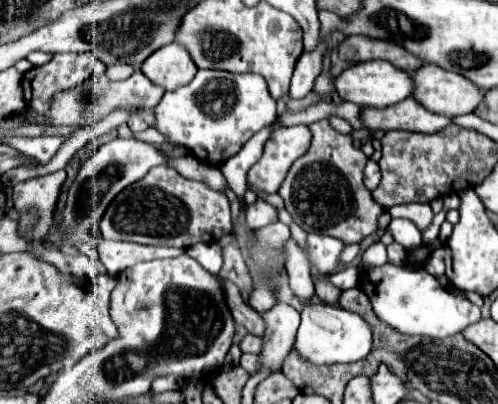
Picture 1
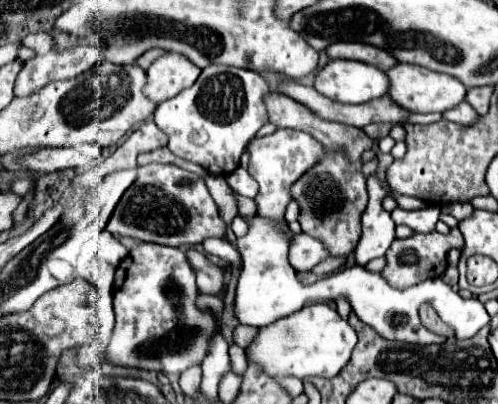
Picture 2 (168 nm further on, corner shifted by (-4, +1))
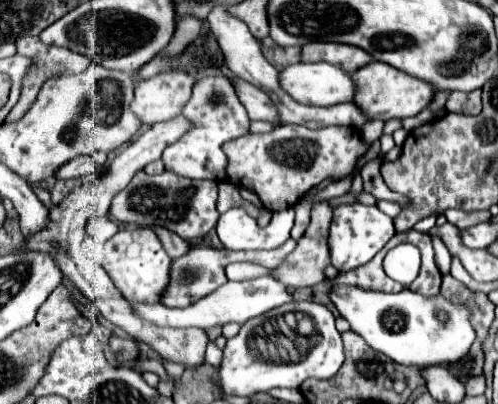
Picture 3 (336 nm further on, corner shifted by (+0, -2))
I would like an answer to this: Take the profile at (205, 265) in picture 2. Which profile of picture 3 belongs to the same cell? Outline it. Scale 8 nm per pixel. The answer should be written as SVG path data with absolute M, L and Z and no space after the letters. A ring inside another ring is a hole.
M155 228L155 232L161 238L163 246L167 248L167 254L171 258L179 258L179 256L185 256L189 252L189 244L185 240L181 240L179 236L175 236L173 232L169 232L165 228Z

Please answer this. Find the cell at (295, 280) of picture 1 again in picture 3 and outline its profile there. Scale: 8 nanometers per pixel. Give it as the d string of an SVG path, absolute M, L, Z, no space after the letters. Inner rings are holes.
M297 124L275 126L269 134L245 134L243 138L229 140L223 150L229 158L227 176L231 184L253 190L263 206L271 212L279 212L295 206L313 186L325 178L341 180L347 176L357 158L367 152L369 146L359 138L359 130L343 126L327 126L321 130L309 130Z

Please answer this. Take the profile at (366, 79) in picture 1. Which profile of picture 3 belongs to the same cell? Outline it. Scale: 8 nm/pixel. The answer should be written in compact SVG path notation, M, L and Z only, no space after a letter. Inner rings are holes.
M303 62L303 64L293 64L285 68L281 74L281 86L299 102L303 104L315 104L315 106L335 106L341 102L351 102L355 98L355 80L351 78L349 72L335 64L327 62Z

